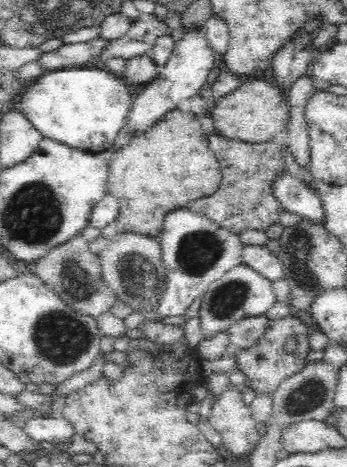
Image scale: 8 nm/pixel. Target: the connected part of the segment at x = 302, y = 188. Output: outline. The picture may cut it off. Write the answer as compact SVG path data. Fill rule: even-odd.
M285 174L273 184L273 195L288 213L299 215L313 224L324 225L322 202L312 185Z

